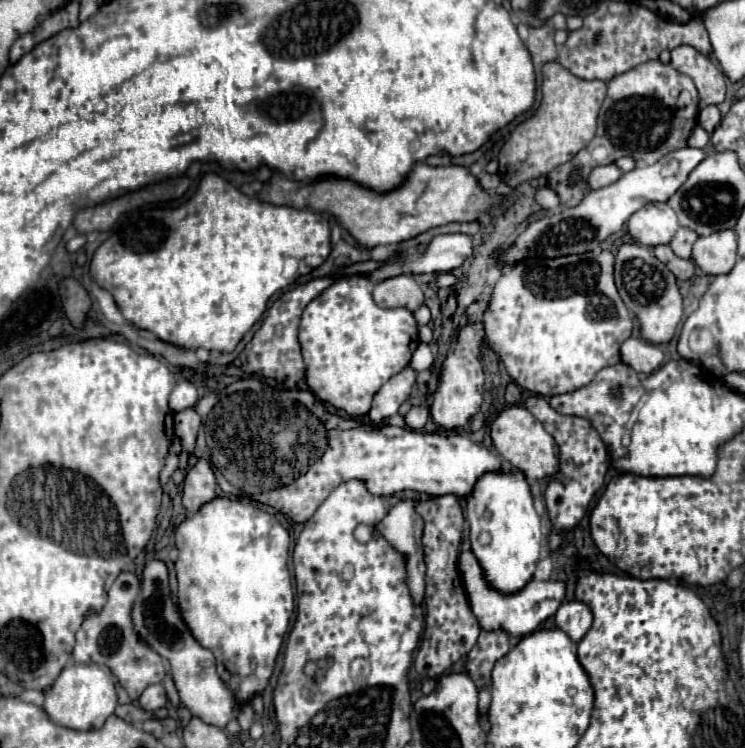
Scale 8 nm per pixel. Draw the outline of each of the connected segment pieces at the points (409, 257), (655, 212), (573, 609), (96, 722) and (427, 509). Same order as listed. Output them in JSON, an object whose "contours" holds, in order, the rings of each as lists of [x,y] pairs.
{"contours":[[[[461,233],[437,235],[429,241],[429,245],[421,253],[407,253],[399,261],[385,263],[377,273],[369,273],[369,279],[379,283],[389,277],[397,277],[401,273],[449,273],[463,265],[467,257],[473,253],[471,237]]],[[[647,203],[629,219],[629,235],[645,247],[669,243],[679,229],[677,213],[667,203]]],[[[565,601],[559,607],[555,621],[557,621],[557,627],[565,631],[573,643],[579,643],[593,623],[593,613],[581,601]]],[[[71,665],[61,671],[57,681],[45,691],[43,711],[47,717],[69,729],[89,731],[99,729],[117,707],[117,693],[113,687],[113,677],[99,665]]],[[[443,495],[433,501],[419,501],[417,511],[421,513],[421,517],[425,521],[423,547],[425,547],[425,563],[427,563],[427,575],[425,575],[427,617],[425,617],[425,633],[423,633],[423,639],[421,639],[413,665],[419,675],[437,679],[453,663],[457,663],[463,655],[467,655],[469,649],[473,649],[481,627],[469,607],[463,579],[457,569],[459,543],[461,543],[461,535],[463,535],[463,527],[465,527],[463,511],[461,511],[457,497]]]]}

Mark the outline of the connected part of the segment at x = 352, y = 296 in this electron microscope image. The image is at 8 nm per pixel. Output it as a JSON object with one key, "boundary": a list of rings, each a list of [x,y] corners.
{"boundary":[[[339,277],[321,291],[307,307],[299,325],[299,343],[307,363],[307,385],[321,399],[337,409],[345,409],[351,417],[365,417],[371,409],[373,395],[389,377],[409,365],[419,345],[417,323],[409,309],[381,309],[371,297],[371,281],[363,277]]]}

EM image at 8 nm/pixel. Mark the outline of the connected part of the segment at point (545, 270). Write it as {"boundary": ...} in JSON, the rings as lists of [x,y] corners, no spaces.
{"boundary":[[[599,251],[541,259],[541,263],[523,261],[501,275],[489,297],[485,331],[489,349],[501,357],[507,373],[519,387],[541,397],[571,393],[593,381],[597,371],[621,361],[619,347],[631,337],[633,321],[613,283],[613,261],[615,257],[609,251]]]}

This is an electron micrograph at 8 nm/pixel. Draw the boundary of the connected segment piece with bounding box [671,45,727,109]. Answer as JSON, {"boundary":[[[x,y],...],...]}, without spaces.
{"boundary":[[[689,45],[671,51],[671,65],[693,79],[699,91],[699,109],[725,101],[725,75],[719,65]]]}

